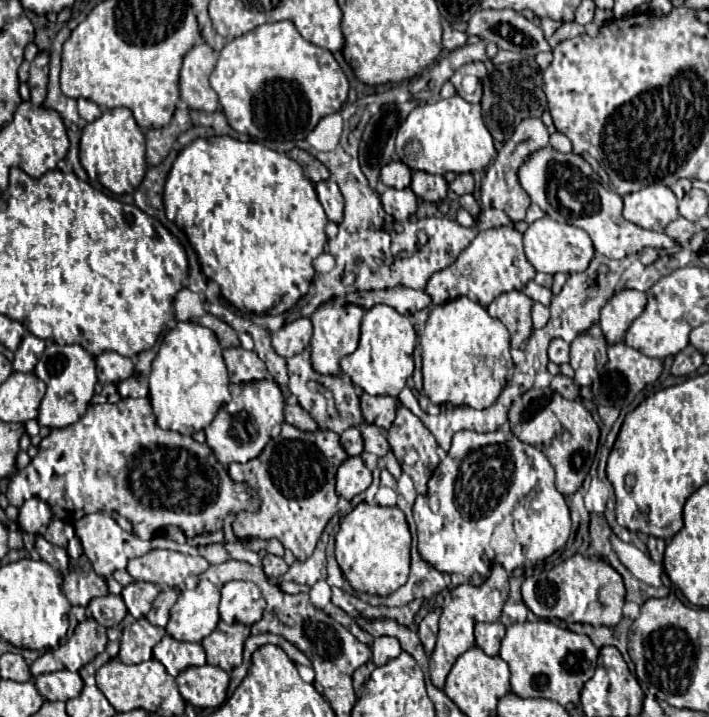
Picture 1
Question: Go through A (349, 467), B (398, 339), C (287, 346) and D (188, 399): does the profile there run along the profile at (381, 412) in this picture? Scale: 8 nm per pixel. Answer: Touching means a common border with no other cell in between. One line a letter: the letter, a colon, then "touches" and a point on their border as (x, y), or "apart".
A: apart
B: touches (380, 394)
C: apart
D: apart

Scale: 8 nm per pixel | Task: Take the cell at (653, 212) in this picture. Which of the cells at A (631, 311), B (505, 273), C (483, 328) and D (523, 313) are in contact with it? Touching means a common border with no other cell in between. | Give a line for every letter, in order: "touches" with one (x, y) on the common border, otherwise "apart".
A: apart
B: apart
C: apart
D: apart

